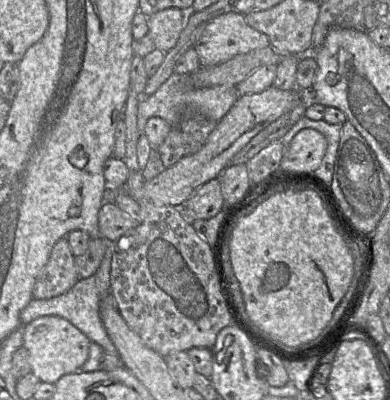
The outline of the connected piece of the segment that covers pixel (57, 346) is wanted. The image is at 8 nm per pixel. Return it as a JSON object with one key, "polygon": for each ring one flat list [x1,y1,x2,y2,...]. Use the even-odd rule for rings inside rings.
{"polygon":[[42,316,24,327,23,347,29,353,32,373,41,382,55,384,64,375,80,370,88,359,90,344,86,335,59,316]]}

